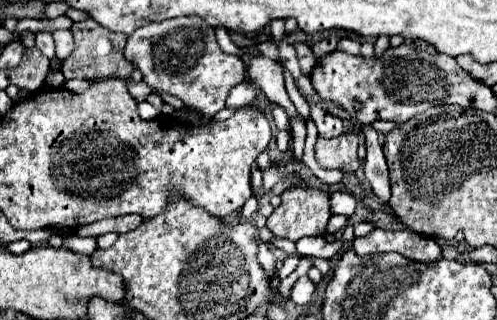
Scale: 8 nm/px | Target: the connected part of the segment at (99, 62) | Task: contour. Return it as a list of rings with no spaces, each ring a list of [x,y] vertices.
[[[79,21],[71,27],[75,37],[75,53],[71,53],[69,61],[63,63],[61,73],[65,79],[99,79],[99,77],[121,77],[131,81],[143,81],[141,71],[125,59],[123,49],[127,35],[125,33],[113,33],[109,29],[103,29],[101,25],[95,25],[95,21]]]

